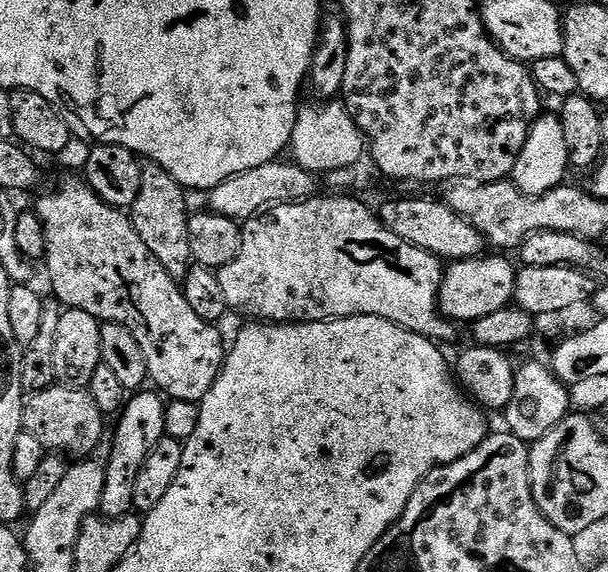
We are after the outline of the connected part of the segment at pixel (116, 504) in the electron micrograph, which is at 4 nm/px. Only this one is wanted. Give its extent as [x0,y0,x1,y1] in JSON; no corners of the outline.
[101,389,166,519]

